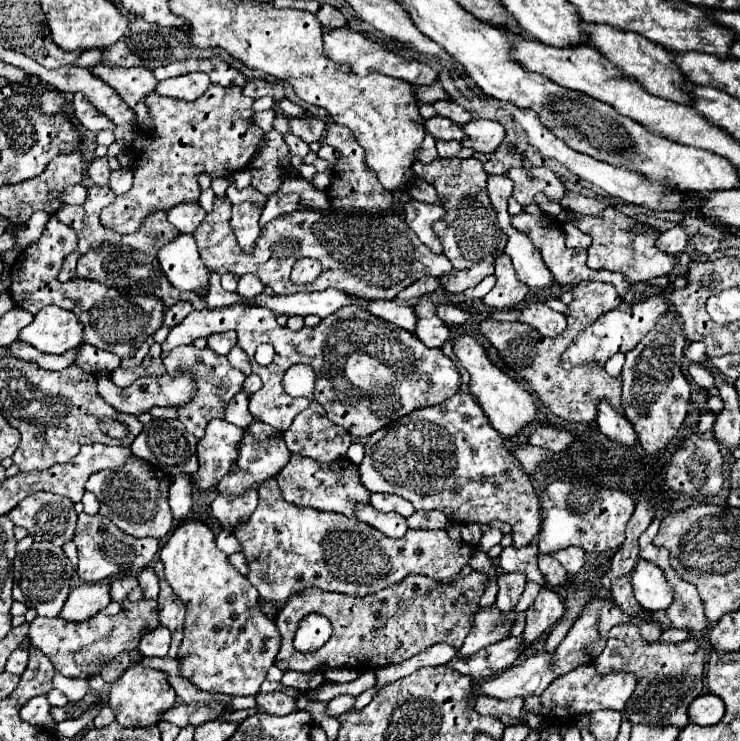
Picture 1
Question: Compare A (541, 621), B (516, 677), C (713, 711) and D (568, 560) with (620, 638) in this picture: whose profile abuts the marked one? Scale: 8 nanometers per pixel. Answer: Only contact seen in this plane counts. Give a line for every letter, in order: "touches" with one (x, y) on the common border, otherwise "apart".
A: apart
B: touches (625, 623)
C: touches (689, 705)
D: apart

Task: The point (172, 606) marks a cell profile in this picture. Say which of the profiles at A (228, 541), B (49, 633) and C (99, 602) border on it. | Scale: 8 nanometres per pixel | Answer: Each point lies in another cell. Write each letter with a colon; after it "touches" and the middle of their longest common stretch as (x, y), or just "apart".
A: apart
B: touches (157, 612)
C: apart

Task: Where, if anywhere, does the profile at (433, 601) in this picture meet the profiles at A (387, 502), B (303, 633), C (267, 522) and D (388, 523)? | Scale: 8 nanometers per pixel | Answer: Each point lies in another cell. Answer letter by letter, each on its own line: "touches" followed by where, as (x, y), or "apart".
A: apart
B: touches (326, 640)
C: touches (358, 594)
D: apart

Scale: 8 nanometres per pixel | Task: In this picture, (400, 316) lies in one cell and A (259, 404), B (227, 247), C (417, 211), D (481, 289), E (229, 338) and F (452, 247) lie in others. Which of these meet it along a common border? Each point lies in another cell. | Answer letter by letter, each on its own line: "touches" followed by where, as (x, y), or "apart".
A: touches (390, 322)
B: touches (381, 299)
C: apart
D: apart
E: apart
F: apart

